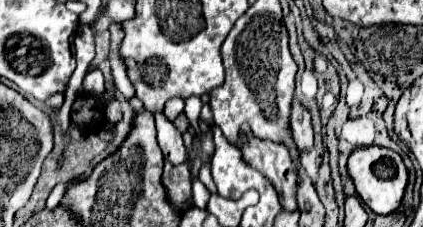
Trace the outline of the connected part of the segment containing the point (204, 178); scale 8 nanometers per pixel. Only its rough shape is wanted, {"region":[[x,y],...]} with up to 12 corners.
{"region":[[211,160],[202,164],[199,179],[211,194],[217,188],[211,175]]}

